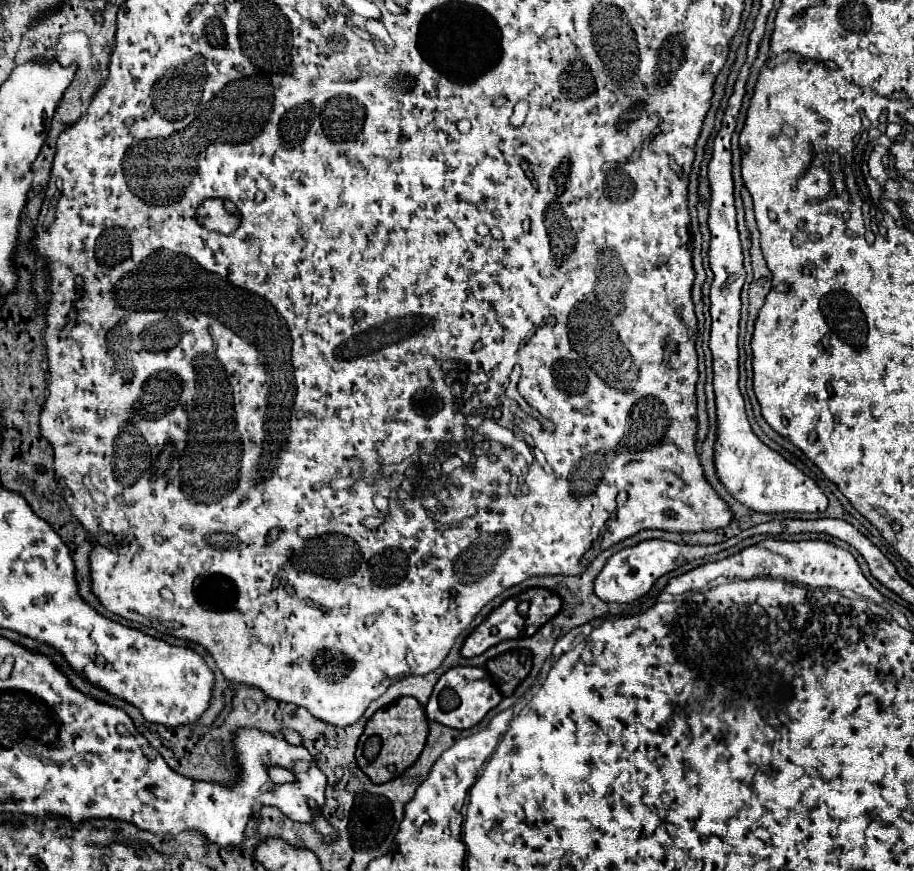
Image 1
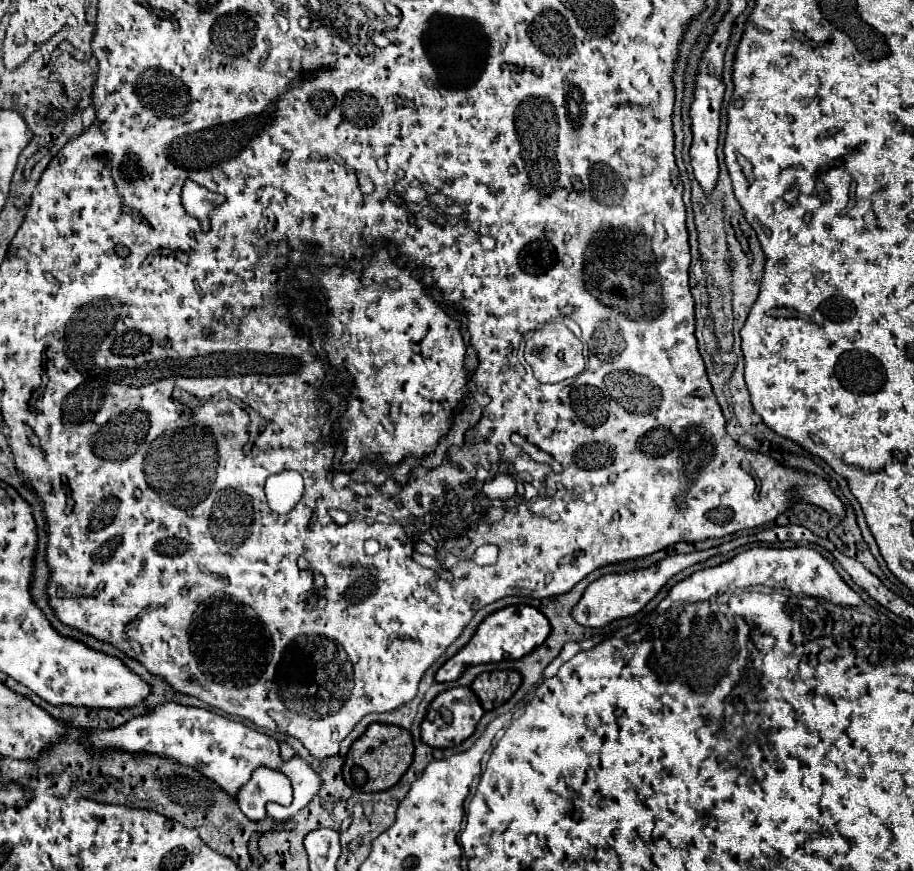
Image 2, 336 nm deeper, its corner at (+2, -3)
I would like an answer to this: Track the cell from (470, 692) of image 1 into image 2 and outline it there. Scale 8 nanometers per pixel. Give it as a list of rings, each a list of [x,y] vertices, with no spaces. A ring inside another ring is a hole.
[[[469,686],[447,688],[429,704],[425,720],[421,722],[421,738],[423,742],[427,742],[427,746],[433,746],[433,748],[457,746],[475,732],[475,726],[483,714],[485,710]]]

